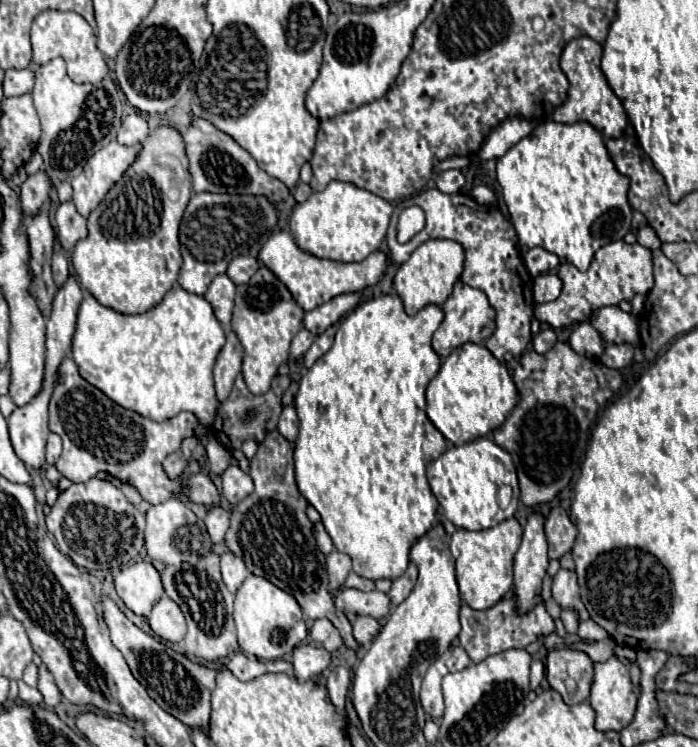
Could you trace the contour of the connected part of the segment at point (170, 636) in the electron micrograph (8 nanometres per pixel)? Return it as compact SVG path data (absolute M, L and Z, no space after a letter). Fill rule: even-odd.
M161 597L153 605L153 611L147 621L149 621L149 627L153 629L153 633L165 641L179 643L185 637L185 631L187 631L185 617L183 617L179 605L175 601L171 601L169 597Z

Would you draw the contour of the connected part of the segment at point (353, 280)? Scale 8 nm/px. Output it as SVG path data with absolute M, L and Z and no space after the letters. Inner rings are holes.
M287 231L273 233L267 243L261 247L259 259L289 287L291 295L297 299L297 303L305 309L311 311L329 299L345 293L361 293L365 287L373 287L381 281L381 277L387 271L387 255L383 251L371 253L363 263L339 263L339 261L325 261L317 259L305 251L301 251L293 237Z

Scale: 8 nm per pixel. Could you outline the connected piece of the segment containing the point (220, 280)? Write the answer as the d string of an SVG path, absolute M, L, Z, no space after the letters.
M217 275L207 293L203 295L213 311L215 311L215 317L219 319L219 323L223 327L227 327L231 323L231 311L233 311L233 299L235 299L235 283L227 277L227 275Z

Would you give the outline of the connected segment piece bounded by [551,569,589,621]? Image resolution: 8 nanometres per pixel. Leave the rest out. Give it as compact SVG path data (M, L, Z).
M559 569L557 575L553 577L553 587L551 587L553 599L561 609L569 609L569 611L577 611L579 621L589 619L589 613L585 609L585 605L581 603L579 597L579 585L577 585L577 575L575 571L567 571L567 569Z

